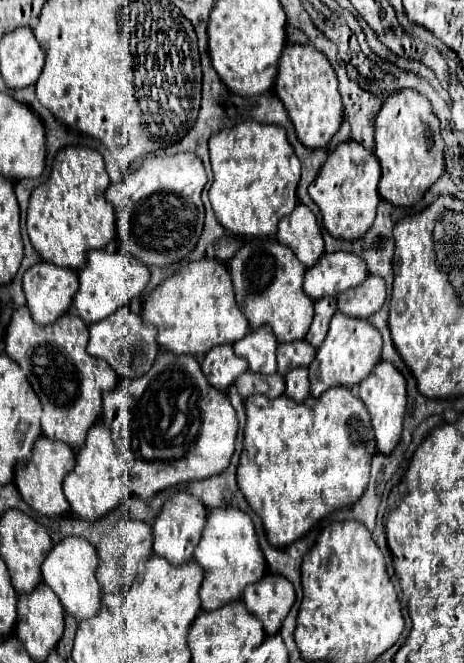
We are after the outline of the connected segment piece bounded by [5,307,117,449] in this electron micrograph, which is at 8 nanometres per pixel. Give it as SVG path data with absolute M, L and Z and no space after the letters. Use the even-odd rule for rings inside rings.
M19 307L13 313L11 323L7 327L7 337L5 337L7 355L19 363L19 367L25 371L31 387L35 389L37 397L43 403L43 417L41 417L43 435L47 435L49 439L63 441L63 443L71 445L73 449L79 449L83 445L87 429L101 417L103 391L111 391L117 387L117 373L111 369L111 365L107 365L107 361L93 359L87 353L87 339L89 339L89 329L79 319L79 315L65 313L55 323L51 323L47 327L39 327L33 323L27 307Z

